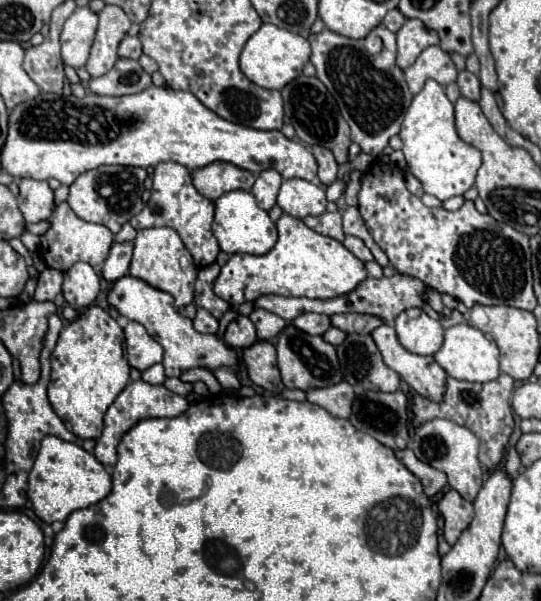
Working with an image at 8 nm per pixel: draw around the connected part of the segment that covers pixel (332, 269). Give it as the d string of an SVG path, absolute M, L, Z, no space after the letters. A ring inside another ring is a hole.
M282 214L278 224L276 246L262 256L234 254L220 270L214 282L214 292L232 306L252 302L264 294L278 296L304 296L304 298L338 298L352 292L362 280L368 278L368 270L362 260L348 252L342 242L322 236L310 230L302 220Z

